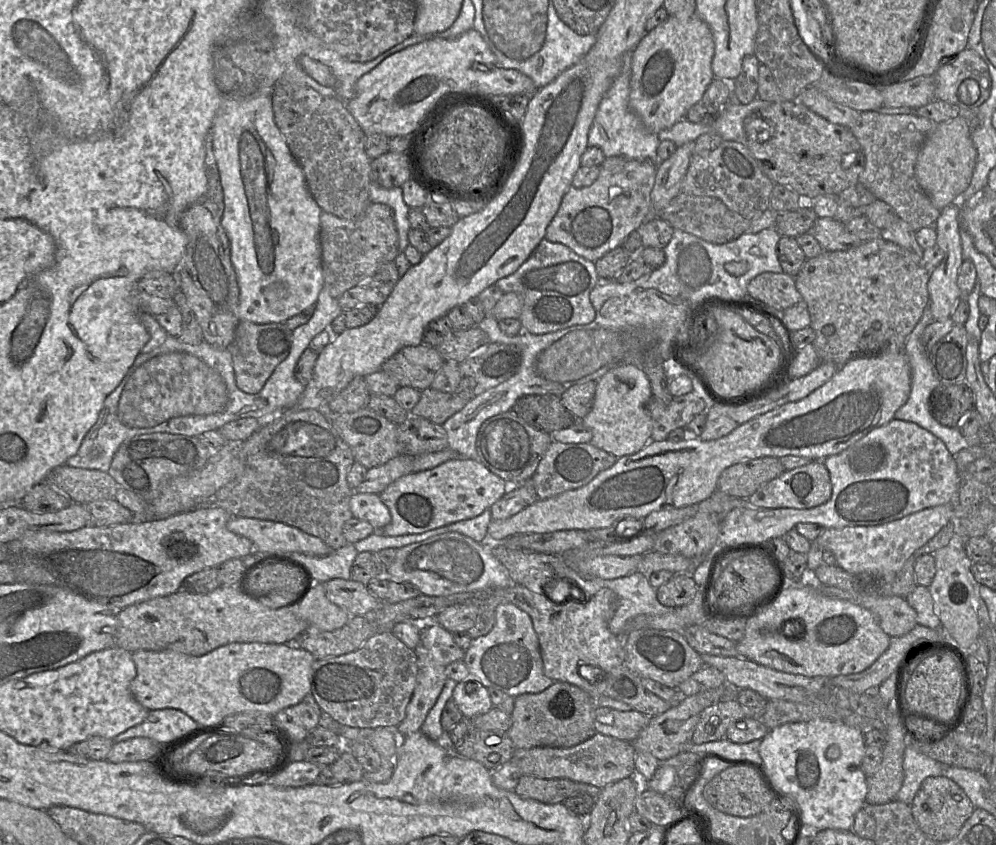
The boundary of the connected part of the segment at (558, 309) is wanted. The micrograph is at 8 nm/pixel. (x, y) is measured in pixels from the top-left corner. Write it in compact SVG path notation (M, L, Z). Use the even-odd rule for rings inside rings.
M543 238L528 259L514 273L496 281L495 286L503 293L514 292L521 297L523 306L519 320L523 331L546 334L591 323L596 313L590 301L590 293L599 281L595 262L577 255L563 244L553 243Z

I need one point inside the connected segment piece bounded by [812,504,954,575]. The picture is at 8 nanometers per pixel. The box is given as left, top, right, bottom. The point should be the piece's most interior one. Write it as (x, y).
(883, 549)

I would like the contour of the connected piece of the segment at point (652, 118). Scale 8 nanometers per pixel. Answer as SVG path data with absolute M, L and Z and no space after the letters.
M670 15L647 32L632 51L630 106L646 128L658 134L683 120L714 79L715 43L709 26L698 16L680 20Z

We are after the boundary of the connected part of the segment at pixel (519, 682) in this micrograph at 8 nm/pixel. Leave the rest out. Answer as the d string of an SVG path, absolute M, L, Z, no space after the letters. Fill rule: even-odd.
M509 603L499 604L494 608L494 610L495 610L496 621L495 621L495 625L494 625L493 629L485 636L473 639L470 647L468 648L468 650L465 653L464 662L468 668L469 675L466 679L463 680L463 682L467 682L468 680L478 681L487 689L489 689L489 688L498 689L512 697L517 697L519 695L526 694L526 693L533 693L533 694L540 693L540 692L546 690L555 681L553 681L552 679L547 677L544 673L543 659L541 656L539 639L538 639L536 631L534 630L531 617L525 611L521 610L519 607L517 607L513 604L509 604Z

